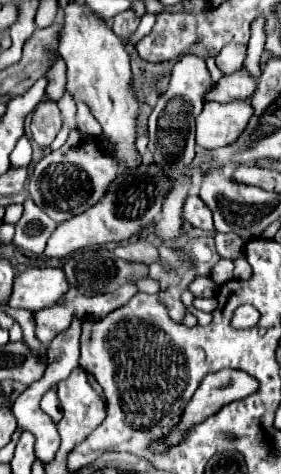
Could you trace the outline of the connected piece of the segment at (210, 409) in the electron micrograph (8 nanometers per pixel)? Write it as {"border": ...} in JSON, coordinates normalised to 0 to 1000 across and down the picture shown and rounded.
{"border":[[[790,781],[790,785],[762,785],[762,789],[733,793],[733,797],[719,802],[719,810],[705,814],[705,823],[690,827],[676,852],[662,857],[662,869],[648,873],[648,886],[641,886],[641,895],[626,899],[626,907],[619,907],[584,932],[548,937],[541,945],[562,949],[562,954],[584,954],[584,949],[612,945],[619,937],[633,937],[633,932],[648,928],[648,920],[662,916],[662,907],[669,907],[676,899],[690,899],[690,895],[719,890],[726,882],[754,878],[762,869],[776,869],[783,857],[819,852],[819,848],[833,848],[833,844],[847,844],[847,840],[868,840],[868,835],[890,835],[890,827],[911,827],[911,823],[918,823],[918,802],[904,802],[883,785],[861,785],[861,781]]]}

